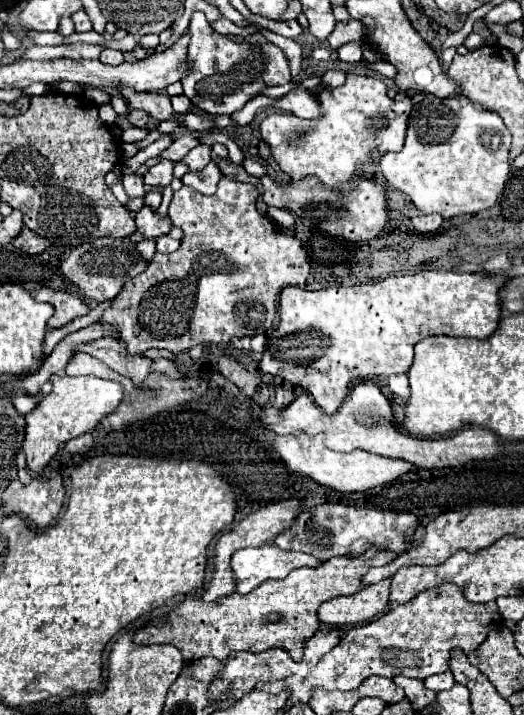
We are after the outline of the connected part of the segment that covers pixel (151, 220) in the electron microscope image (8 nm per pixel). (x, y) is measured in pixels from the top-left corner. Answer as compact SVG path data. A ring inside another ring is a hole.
M142 207L135 216L136 233L130 235L132 241L144 241L144 239L158 239L162 235L166 235L172 227L170 219L160 219L156 215L156 211Z

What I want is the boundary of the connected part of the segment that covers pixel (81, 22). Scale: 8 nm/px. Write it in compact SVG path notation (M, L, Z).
M78 11L76 15L72 15L72 21L74 21L74 25L76 25L76 31L78 31L78 33L92 31L92 21L90 21L90 17L88 17L84 11Z

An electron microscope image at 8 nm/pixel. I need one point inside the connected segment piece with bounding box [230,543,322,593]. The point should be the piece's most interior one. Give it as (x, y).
(251, 566)

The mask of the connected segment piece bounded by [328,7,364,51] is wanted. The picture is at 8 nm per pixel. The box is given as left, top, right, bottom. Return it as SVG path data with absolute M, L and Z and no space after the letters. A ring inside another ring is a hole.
M334 7L334 17L336 17L336 31L328 37L328 45L336 51L346 43L360 43L364 39L364 27L360 21L352 19L346 7Z

